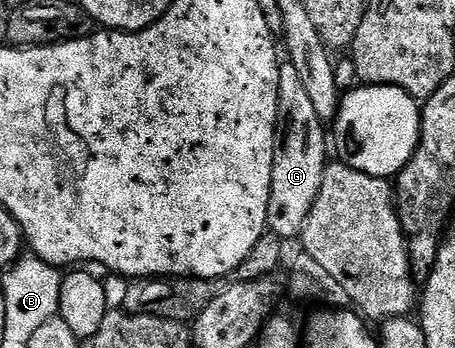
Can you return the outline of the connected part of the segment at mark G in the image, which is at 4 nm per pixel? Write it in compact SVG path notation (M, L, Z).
M285 62L280 69L280 80L278 81L278 101L280 102L280 119L288 128L283 128L282 142L279 144L274 169L272 170L272 188L270 189L270 205L268 206L268 227L271 234L280 236L281 240L295 240L300 230L306 225L306 219L310 217L310 211L314 209L314 203L318 197L318 191L322 189L322 177L324 170L330 162L330 139L324 136L325 120L318 117L314 105L310 102L310 96L298 77L298 69L294 65Z

